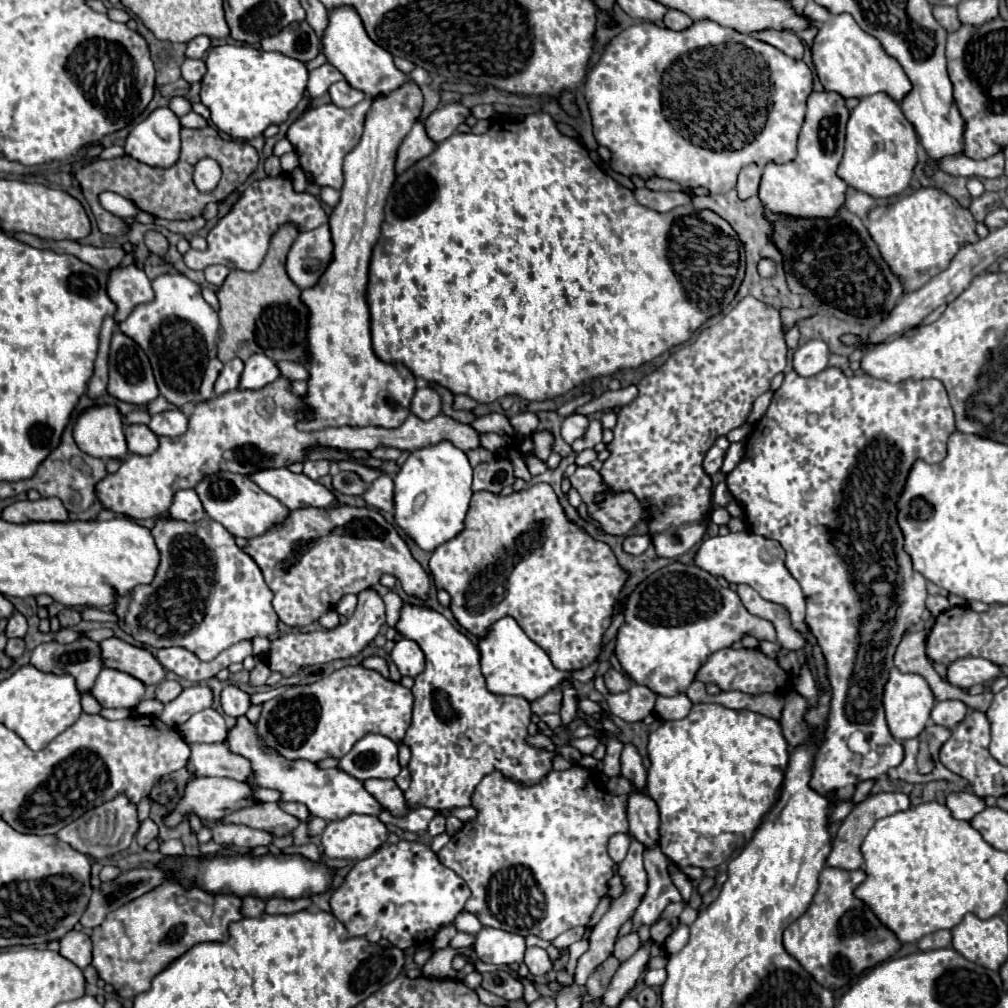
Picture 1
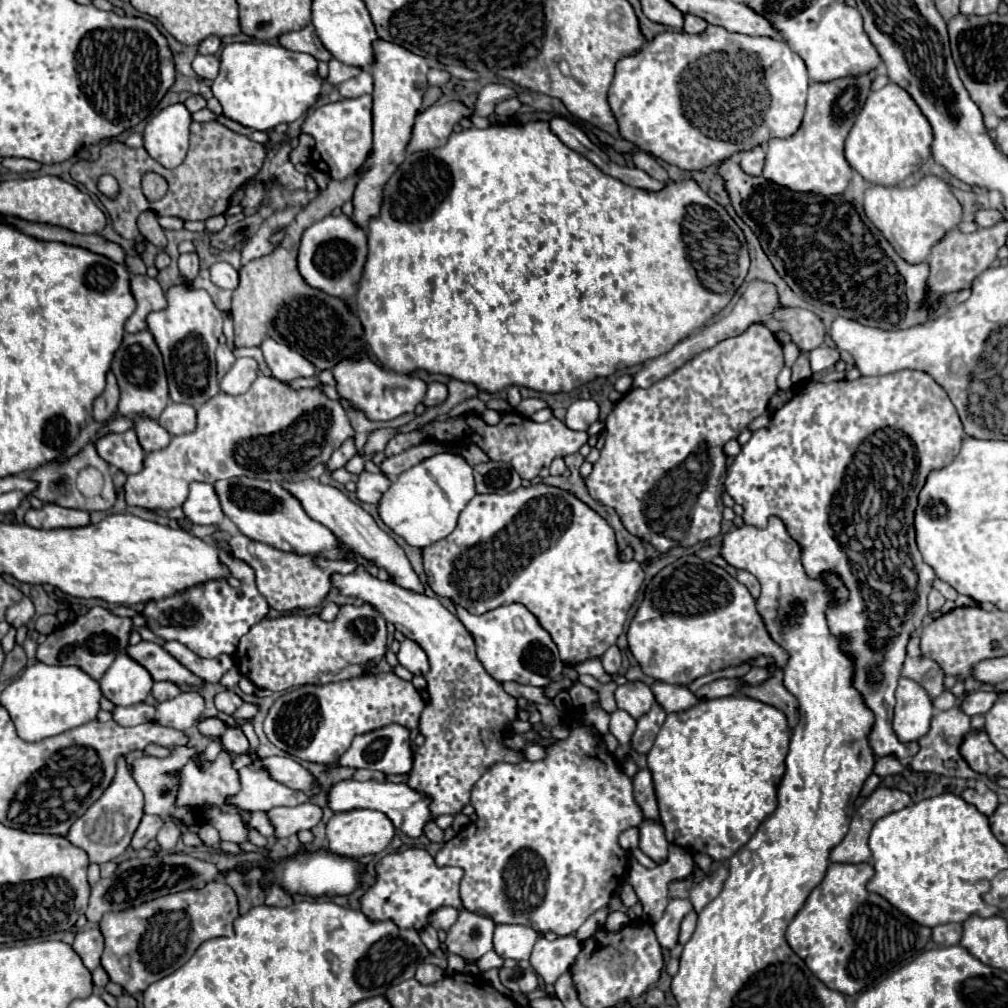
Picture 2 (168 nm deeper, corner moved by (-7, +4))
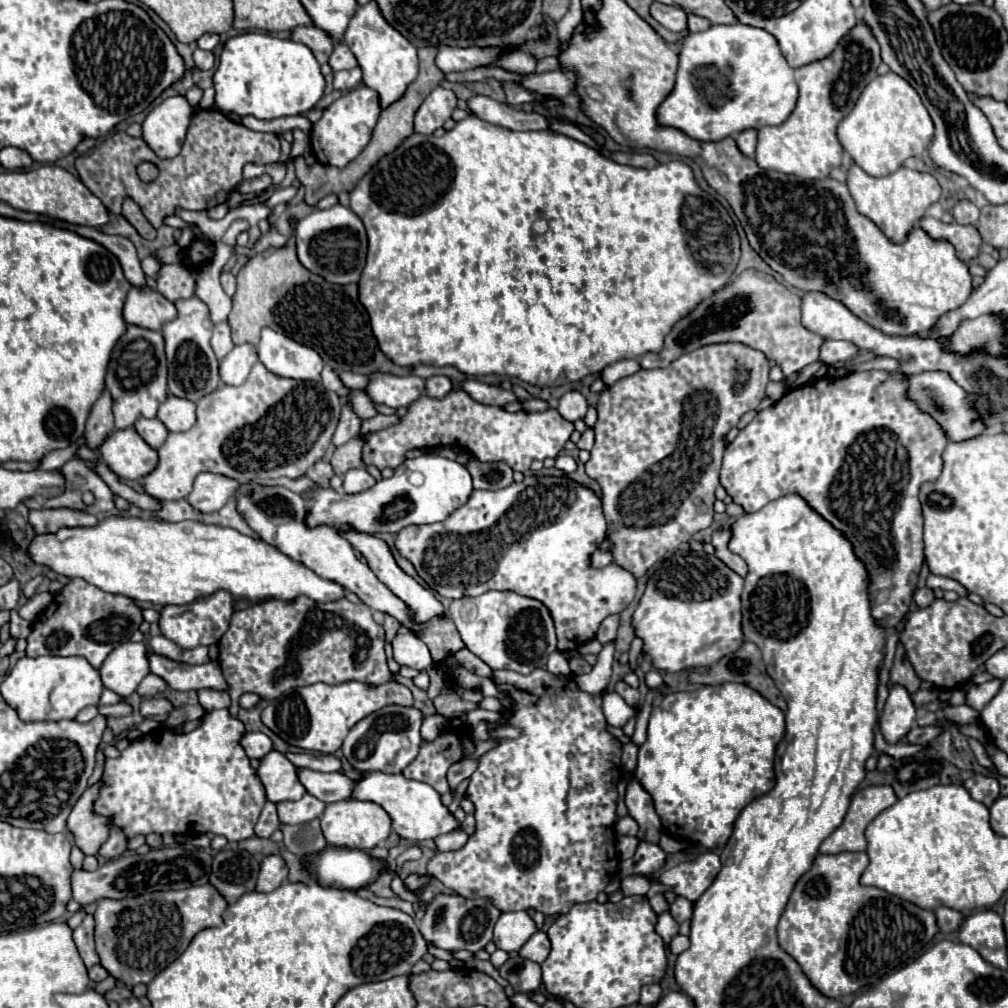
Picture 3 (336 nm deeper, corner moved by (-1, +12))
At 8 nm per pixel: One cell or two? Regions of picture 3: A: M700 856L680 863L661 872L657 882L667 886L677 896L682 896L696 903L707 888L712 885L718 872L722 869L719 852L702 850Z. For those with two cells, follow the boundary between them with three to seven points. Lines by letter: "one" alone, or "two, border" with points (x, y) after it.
A: one

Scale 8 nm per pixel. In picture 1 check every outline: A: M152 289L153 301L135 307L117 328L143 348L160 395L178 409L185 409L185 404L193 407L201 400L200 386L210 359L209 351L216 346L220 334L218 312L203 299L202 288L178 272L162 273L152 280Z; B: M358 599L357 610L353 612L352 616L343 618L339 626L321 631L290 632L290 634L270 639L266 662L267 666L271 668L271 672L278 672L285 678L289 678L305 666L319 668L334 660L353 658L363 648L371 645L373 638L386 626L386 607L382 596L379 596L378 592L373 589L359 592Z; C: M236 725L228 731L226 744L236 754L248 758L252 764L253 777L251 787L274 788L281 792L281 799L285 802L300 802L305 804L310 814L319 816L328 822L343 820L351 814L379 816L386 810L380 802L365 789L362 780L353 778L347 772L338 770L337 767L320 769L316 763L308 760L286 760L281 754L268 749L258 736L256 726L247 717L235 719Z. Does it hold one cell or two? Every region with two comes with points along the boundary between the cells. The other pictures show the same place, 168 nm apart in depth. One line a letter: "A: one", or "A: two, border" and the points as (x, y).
A: one
B: one
C: one

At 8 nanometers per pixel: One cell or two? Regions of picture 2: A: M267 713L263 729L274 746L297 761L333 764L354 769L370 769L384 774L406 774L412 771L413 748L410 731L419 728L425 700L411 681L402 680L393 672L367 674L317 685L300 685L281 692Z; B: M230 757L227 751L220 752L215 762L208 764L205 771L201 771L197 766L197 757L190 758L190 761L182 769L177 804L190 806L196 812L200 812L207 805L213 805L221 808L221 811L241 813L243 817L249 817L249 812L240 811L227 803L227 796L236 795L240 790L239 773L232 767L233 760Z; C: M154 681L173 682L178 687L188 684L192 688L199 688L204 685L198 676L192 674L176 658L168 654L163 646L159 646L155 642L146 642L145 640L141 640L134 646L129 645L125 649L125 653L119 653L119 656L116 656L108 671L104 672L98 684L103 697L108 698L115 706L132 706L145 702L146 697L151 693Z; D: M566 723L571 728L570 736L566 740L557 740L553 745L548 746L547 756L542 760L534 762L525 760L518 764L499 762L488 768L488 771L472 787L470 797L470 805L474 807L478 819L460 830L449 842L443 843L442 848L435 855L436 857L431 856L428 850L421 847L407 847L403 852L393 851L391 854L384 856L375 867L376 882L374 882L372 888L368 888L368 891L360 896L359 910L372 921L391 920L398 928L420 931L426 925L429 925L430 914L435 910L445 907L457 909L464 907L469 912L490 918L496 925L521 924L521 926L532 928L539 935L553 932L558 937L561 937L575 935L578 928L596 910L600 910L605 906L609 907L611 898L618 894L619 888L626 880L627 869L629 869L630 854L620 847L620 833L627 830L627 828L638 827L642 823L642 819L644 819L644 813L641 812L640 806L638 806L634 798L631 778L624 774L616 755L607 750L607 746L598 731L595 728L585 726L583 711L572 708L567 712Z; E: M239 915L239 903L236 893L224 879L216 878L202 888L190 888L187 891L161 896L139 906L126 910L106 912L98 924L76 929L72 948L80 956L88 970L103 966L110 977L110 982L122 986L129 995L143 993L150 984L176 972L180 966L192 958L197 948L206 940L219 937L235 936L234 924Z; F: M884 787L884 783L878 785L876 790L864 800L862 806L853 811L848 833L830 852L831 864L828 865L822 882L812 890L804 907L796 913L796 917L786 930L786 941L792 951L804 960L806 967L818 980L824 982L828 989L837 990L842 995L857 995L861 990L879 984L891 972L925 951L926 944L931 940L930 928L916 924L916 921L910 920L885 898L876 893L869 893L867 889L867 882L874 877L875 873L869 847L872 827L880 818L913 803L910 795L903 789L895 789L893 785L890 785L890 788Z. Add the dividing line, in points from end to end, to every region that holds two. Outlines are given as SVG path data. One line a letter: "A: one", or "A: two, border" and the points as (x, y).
A: two, border (409, 731), (403, 725), (390, 723), (359, 733), (335, 760), (335, 763)
B: one
C: two, border (124, 653), (127, 653), (137, 661), (155, 680)
D: two, border (434, 857), (437, 865), (457, 866), (463, 871), (459, 881), (459, 897), (463, 906)
E: two, border (98, 924), (97, 926), (104, 941), (100, 957), (101, 965)
F: two, border (831, 863), (851, 863), (871, 863)

